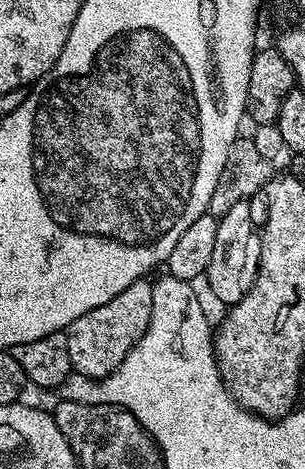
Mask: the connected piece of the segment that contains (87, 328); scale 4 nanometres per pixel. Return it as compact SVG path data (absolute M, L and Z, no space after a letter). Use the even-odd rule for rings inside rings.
M146 278L139 279L129 289L117 293L113 301L97 305L85 317L77 317L67 327L67 344L72 371L90 379L104 379L125 361L141 337L149 329L149 319L153 317L153 289Z

